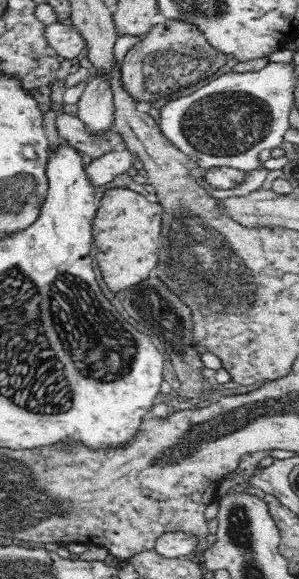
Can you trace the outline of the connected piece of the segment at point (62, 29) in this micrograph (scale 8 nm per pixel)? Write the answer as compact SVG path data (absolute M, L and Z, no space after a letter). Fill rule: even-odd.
M62 23L45 25L42 28L42 35L54 51L68 60L76 58L80 54L80 50L85 47L84 39L79 35L79 31Z

